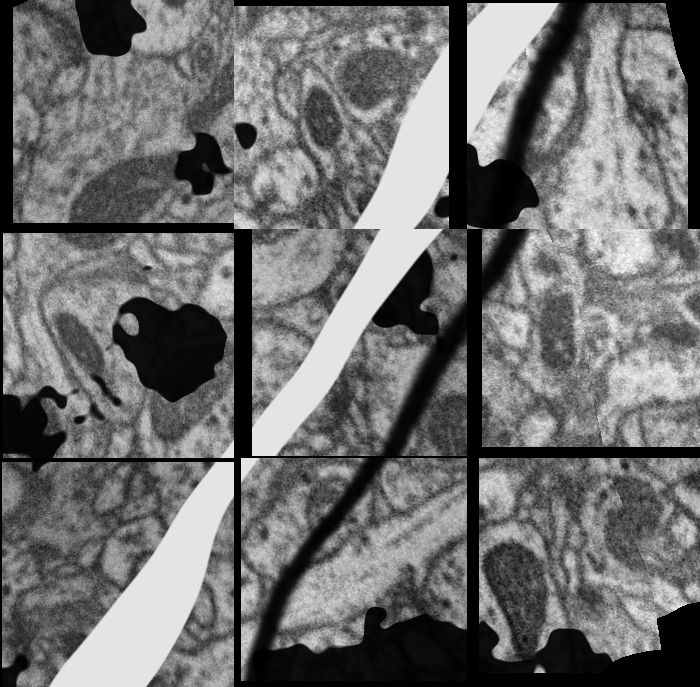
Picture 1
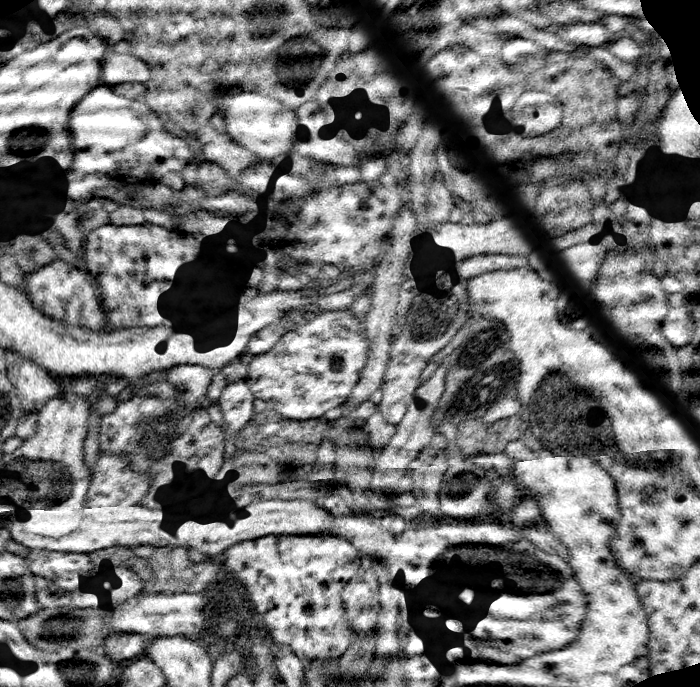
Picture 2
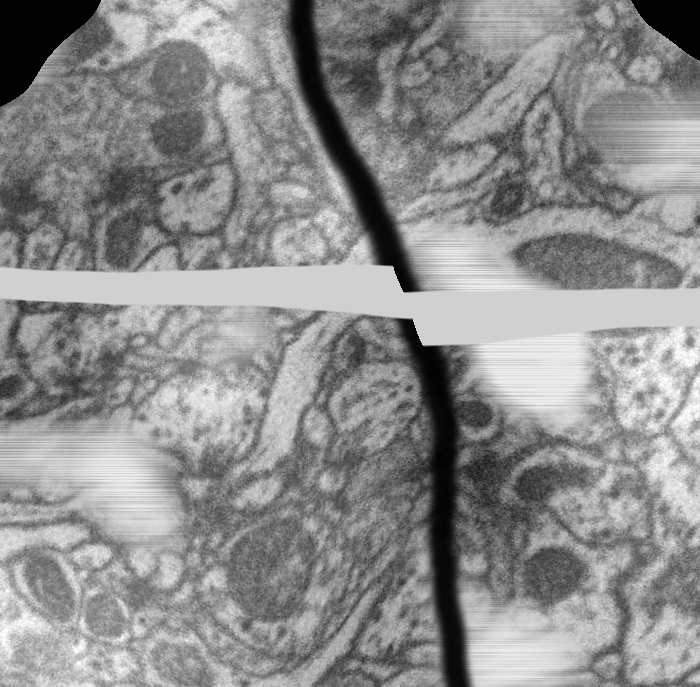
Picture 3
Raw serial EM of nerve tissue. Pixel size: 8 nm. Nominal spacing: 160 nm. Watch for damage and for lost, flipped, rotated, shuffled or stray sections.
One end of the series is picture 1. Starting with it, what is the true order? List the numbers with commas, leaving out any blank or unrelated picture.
1, 2, 3

